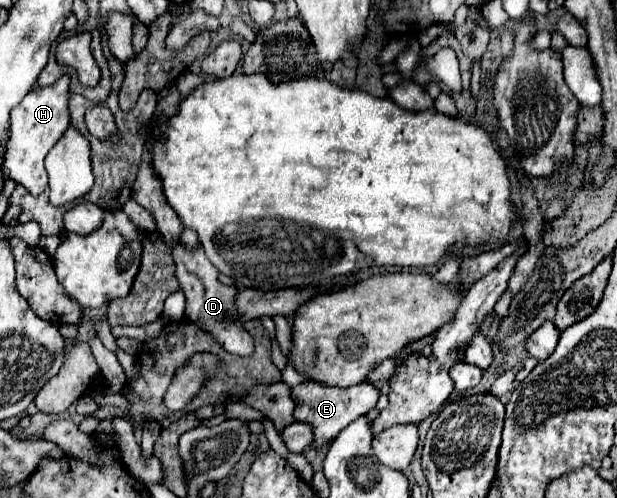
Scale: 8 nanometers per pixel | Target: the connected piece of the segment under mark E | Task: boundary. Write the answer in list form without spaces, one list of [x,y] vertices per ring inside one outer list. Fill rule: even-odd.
[[[303,382],[295,388],[291,388],[291,398],[295,402],[295,422],[305,422],[313,426],[313,446],[321,448],[323,444],[331,442],[345,426],[349,426],[353,420],[357,420],[359,416],[365,416],[369,410],[375,408],[377,398],[379,398],[379,390],[373,384],[361,382],[357,386],[349,386],[349,388],[329,388],[323,386],[319,382]]]

